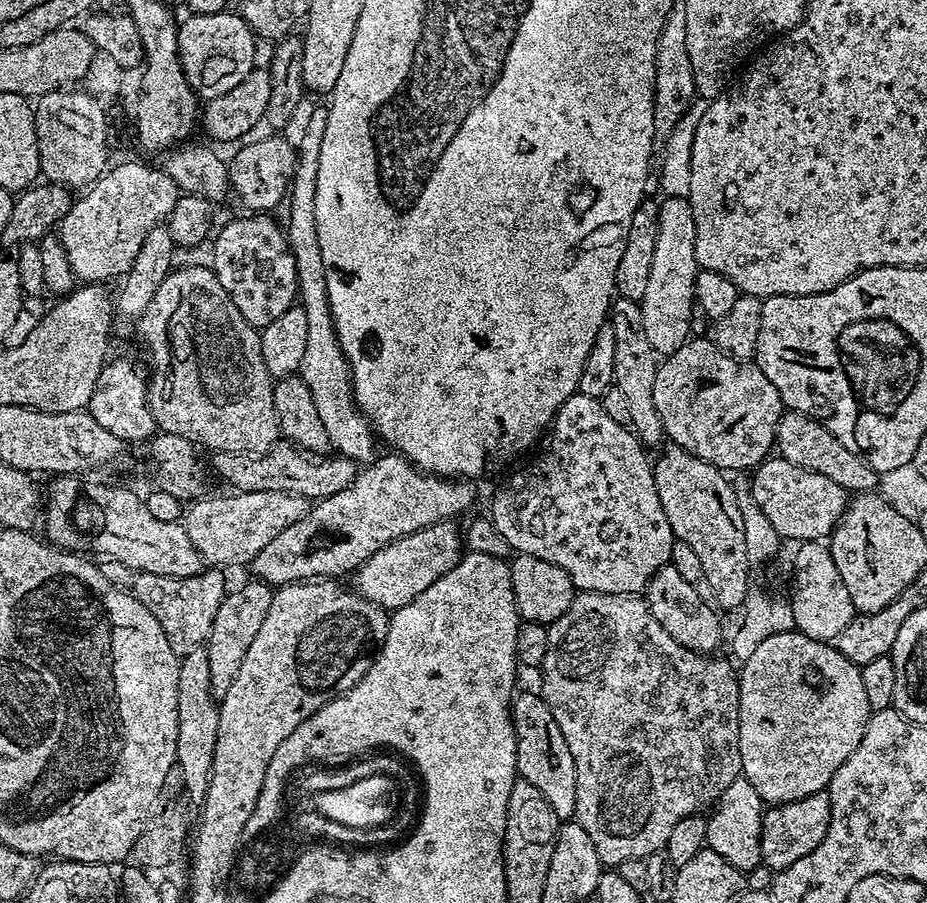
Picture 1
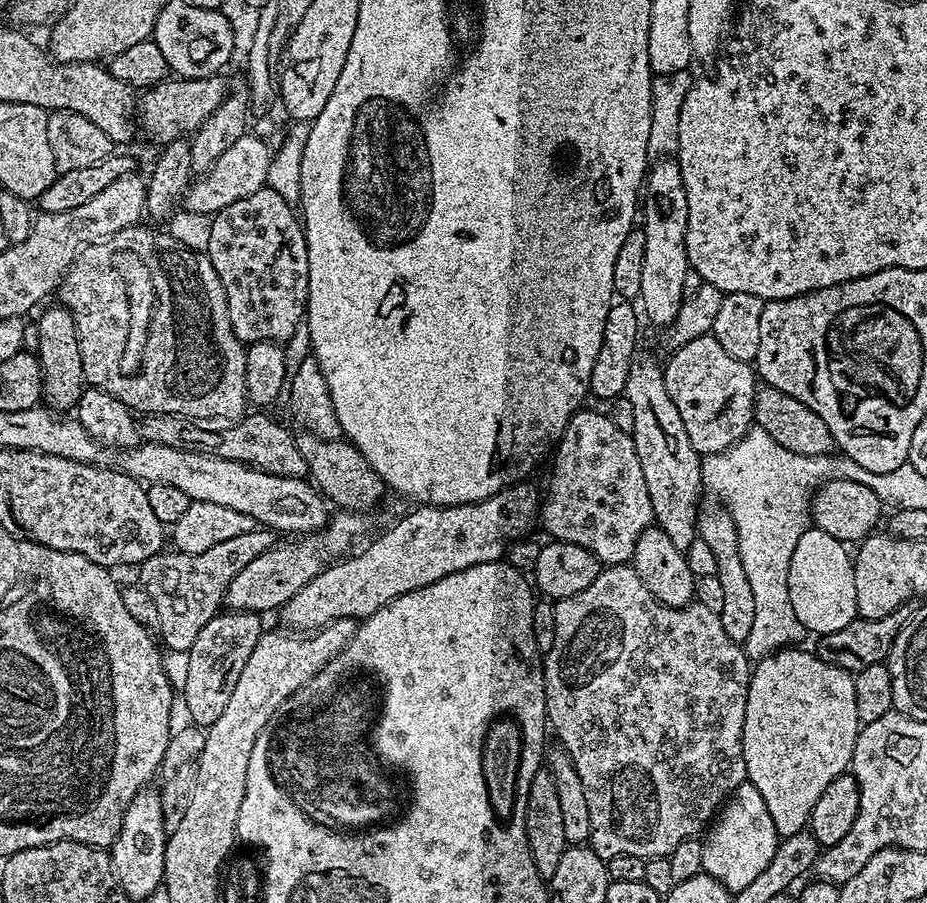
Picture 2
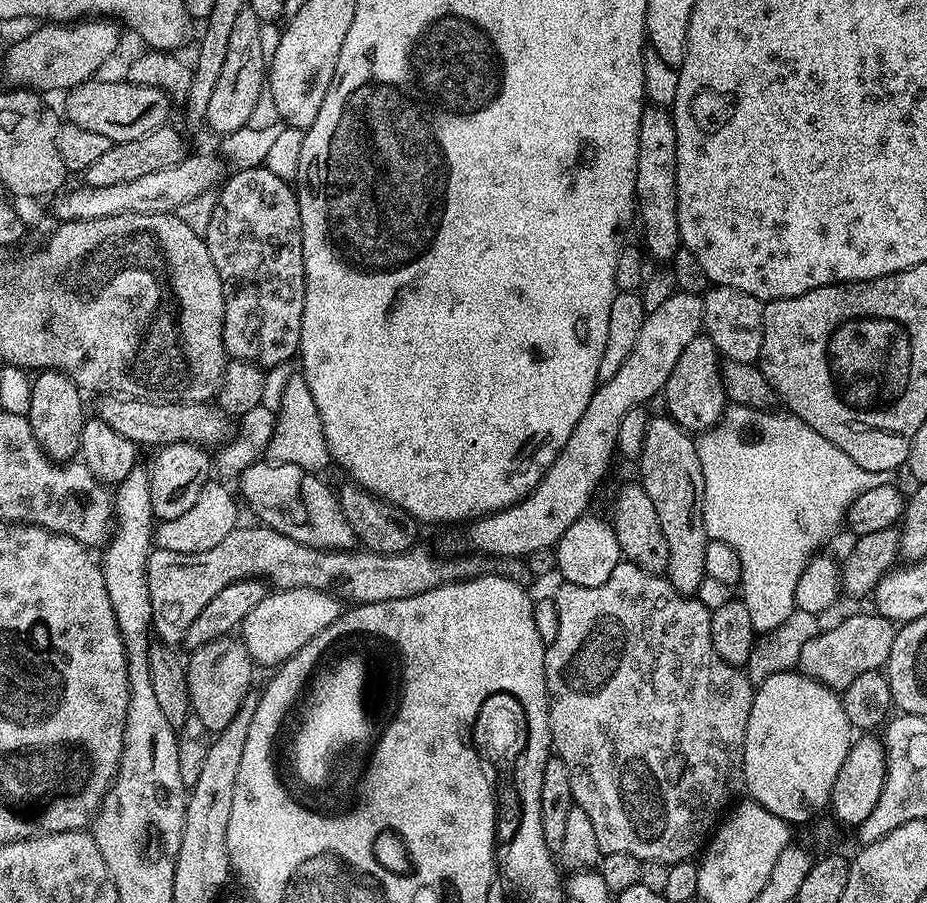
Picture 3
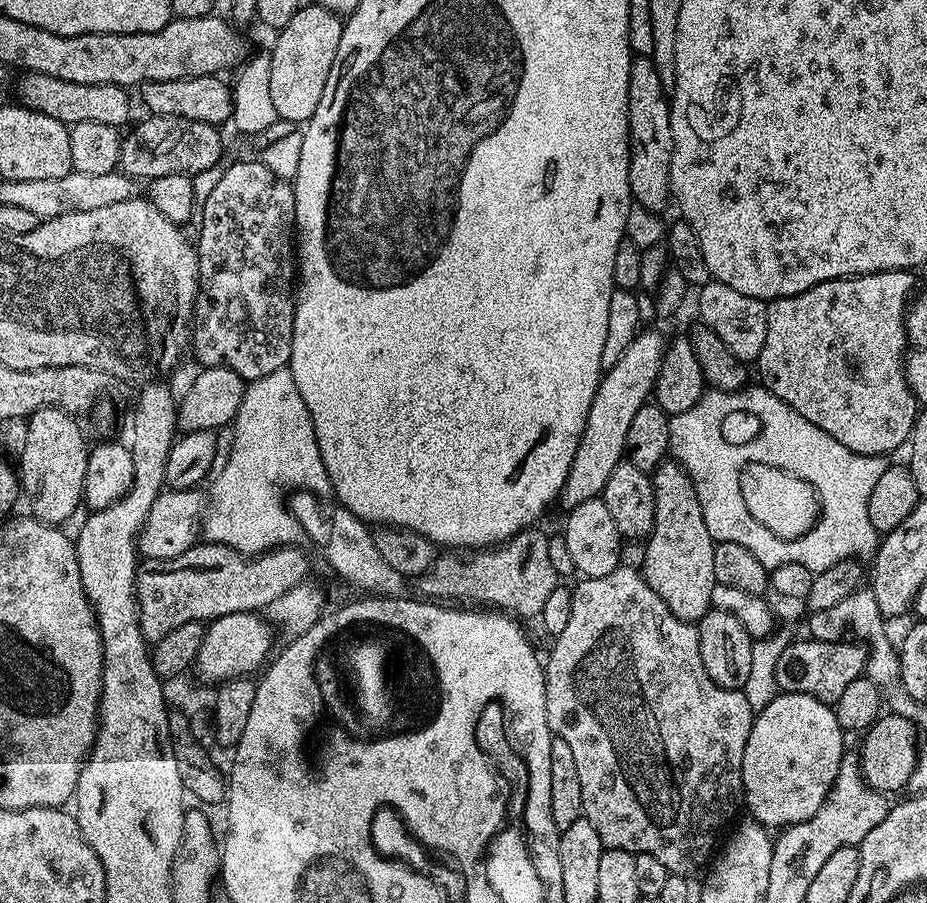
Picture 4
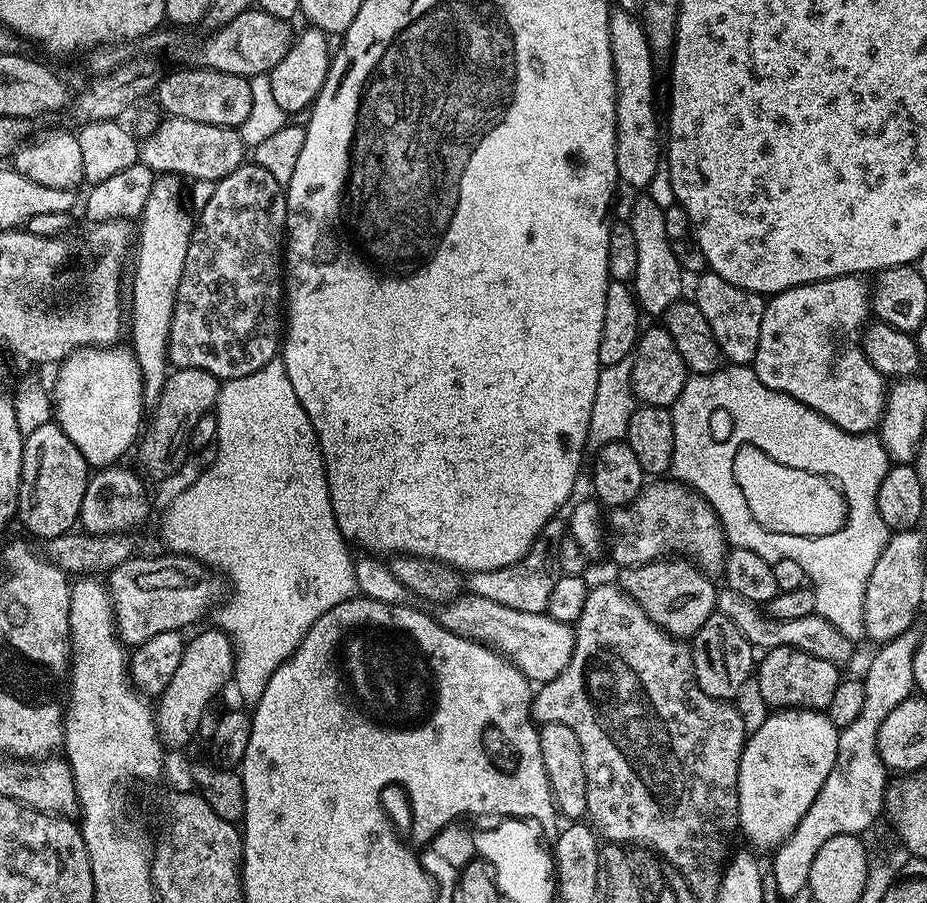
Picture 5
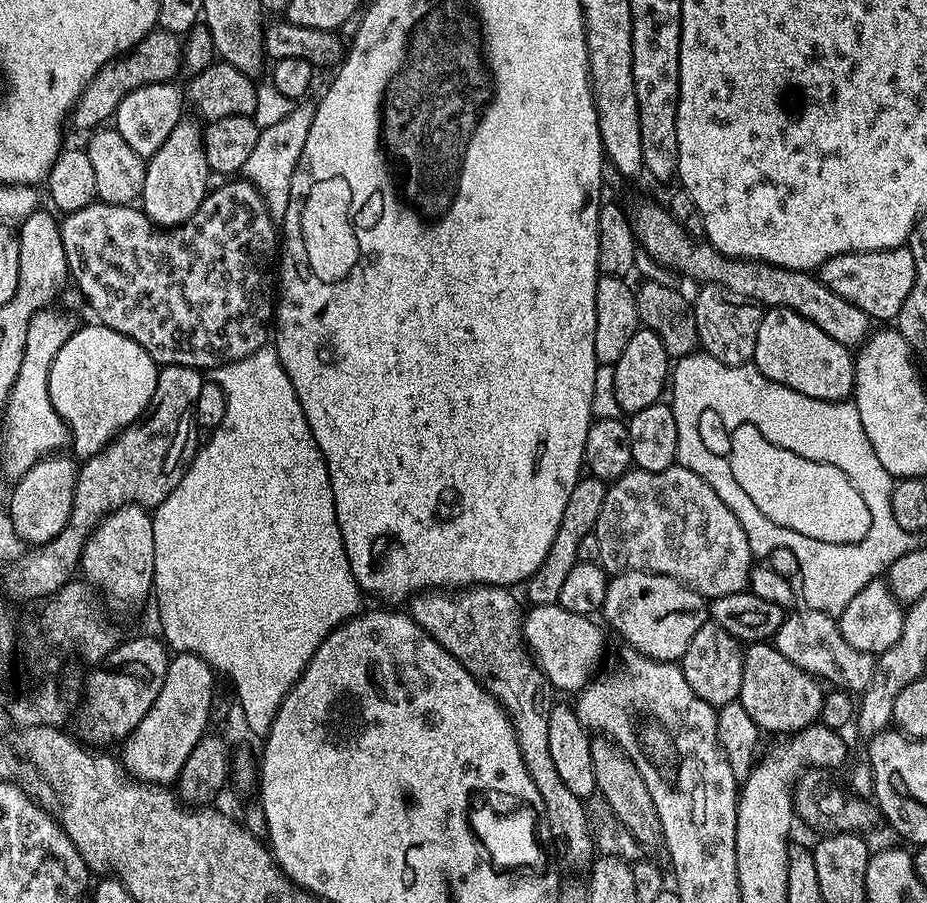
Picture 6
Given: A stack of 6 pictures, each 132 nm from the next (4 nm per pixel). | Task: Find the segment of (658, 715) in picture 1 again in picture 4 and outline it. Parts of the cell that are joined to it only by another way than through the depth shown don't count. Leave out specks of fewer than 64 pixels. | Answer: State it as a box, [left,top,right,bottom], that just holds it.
[544,566,754,877]

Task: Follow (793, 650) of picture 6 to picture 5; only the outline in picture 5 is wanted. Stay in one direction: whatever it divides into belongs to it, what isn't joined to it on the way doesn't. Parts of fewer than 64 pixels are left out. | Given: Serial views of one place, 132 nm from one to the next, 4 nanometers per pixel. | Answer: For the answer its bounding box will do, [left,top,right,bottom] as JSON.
[717,586,855,666]

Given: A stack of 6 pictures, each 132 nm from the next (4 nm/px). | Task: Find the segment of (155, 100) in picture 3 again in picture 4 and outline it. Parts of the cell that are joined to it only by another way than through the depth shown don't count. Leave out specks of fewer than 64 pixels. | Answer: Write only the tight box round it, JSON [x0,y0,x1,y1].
[14,72,132,128]

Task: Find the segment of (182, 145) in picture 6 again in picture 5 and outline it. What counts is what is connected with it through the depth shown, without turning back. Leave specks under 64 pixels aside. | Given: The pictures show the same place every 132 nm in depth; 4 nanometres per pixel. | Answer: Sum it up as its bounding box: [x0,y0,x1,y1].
[130,174,194,402]

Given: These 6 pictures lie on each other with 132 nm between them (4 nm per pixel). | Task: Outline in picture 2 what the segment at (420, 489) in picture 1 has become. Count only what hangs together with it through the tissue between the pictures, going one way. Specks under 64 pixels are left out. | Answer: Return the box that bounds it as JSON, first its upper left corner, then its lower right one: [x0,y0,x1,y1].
[224,510,364,614]

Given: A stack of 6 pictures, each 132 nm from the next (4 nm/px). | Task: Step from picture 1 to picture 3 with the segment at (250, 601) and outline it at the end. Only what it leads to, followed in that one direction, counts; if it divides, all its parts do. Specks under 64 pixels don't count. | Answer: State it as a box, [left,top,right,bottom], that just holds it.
[186,634,254,734]

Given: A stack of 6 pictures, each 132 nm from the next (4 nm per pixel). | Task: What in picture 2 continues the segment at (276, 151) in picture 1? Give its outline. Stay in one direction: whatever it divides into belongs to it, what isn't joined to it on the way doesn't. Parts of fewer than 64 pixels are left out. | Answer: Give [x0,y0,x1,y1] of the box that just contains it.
[182,134,272,217]

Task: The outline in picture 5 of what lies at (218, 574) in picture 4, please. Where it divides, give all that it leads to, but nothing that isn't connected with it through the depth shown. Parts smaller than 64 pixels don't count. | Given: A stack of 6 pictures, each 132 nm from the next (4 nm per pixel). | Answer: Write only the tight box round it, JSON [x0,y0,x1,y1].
[106,556,212,645]

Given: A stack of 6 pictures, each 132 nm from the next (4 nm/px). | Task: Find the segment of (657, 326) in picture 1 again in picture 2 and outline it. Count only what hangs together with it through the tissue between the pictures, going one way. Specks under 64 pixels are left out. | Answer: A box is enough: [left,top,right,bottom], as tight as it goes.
[638,158,690,326]

